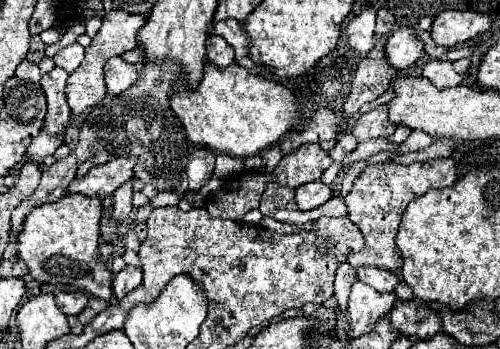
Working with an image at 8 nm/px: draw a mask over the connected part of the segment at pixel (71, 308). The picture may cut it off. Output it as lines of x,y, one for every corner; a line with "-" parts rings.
61,292
61,294
55,294
55,302
65,316
77,316
87,304
87,296
81,292
69,292
69,294

